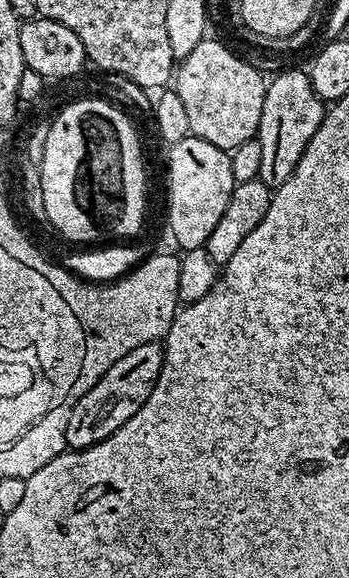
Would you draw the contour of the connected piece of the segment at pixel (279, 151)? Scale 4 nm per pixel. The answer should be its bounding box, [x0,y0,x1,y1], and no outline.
[256,69,327,188]

